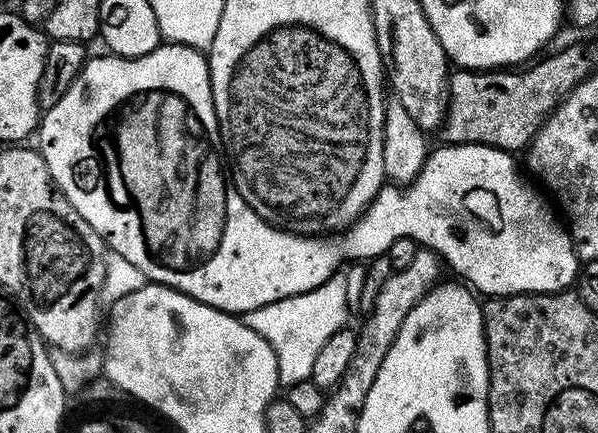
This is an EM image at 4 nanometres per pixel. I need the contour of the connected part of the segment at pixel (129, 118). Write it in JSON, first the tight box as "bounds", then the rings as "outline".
{"bounds":[37,43,581,314],"outline":[[[164,43],[154,48],[144,56],[107,56],[93,55],[86,61],[80,71],[74,73],[71,84],[66,90],[58,93],[55,105],[42,113],[37,137],[38,152],[45,158],[45,166],[49,166],[49,174],[55,180],[55,187],[63,193],[66,200],[97,230],[103,237],[103,243],[110,251],[121,254],[121,258],[129,258],[137,270],[141,270],[148,281],[164,284],[167,288],[176,288],[186,296],[191,296],[211,308],[219,308],[222,312],[232,314],[255,313],[257,309],[267,304],[277,302],[281,298],[289,298],[297,294],[305,294],[321,286],[331,276],[340,271],[339,268],[346,260],[364,260],[370,262],[378,256],[386,256],[389,246],[397,242],[397,238],[409,238],[416,244],[428,248],[440,256],[442,263],[448,269],[456,272],[460,281],[466,282],[476,293],[487,298],[496,296],[521,296],[536,292],[562,292],[570,289],[576,283],[581,272],[581,261],[575,252],[575,243],[571,240],[570,231],[565,227],[562,219],[555,220],[551,213],[552,205],[542,200],[531,188],[526,188],[519,181],[519,172],[515,169],[516,157],[510,152],[503,152],[499,148],[490,148],[484,144],[447,144],[428,155],[421,174],[410,184],[403,186],[384,186],[373,198],[373,202],[365,209],[363,215],[350,228],[338,234],[320,234],[318,236],[300,236],[297,232],[285,232],[282,228],[274,228],[265,222],[248,204],[245,198],[235,189],[234,183],[229,182],[225,171],[225,160],[221,155],[221,133],[219,119],[213,104],[213,90],[211,89],[211,71],[207,68],[206,55],[198,48],[189,48],[185,44]]]}

